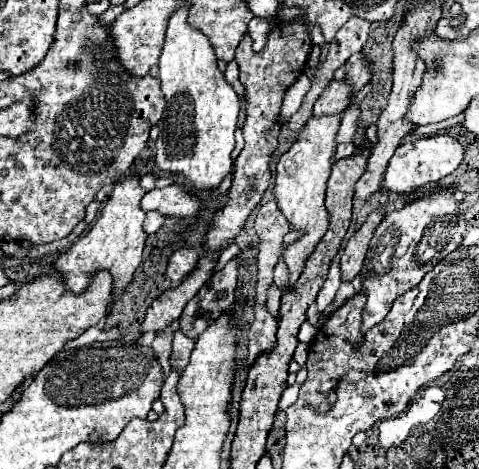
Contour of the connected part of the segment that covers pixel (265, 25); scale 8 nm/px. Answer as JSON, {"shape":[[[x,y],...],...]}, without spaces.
{"shape":[[[256,16],[249,22],[248,32],[253,40],[252,49],[254,52],[258,53],[264,48],[268,34],[275,22],[275,17],[263,19]]]}

